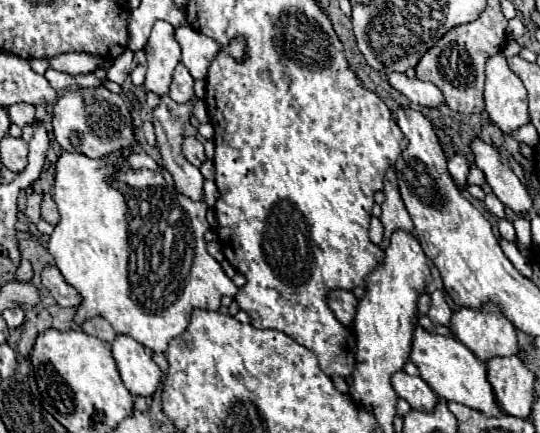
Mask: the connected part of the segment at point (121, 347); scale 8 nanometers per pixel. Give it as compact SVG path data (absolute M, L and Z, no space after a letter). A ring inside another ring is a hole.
M120 334L112 342L112 354L128 392L132 396L144 396L144 398L154 396L162 372L152 360L152 356L146 354L144 346L136 342L132 336Z

